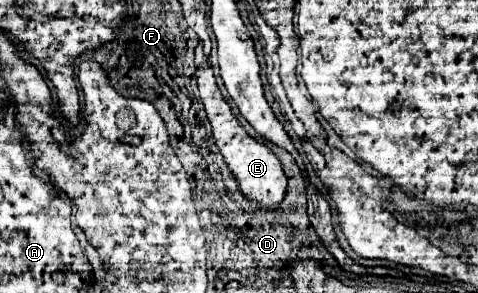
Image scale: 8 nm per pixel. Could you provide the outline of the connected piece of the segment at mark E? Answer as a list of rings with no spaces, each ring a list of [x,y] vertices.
[[[200,43],[196,47],[196,79],[198,79],[200,99],[202,99],[204,109],[208,113],[208,121],[212,123],[216,145],[218,145],[228,169],[232,171],[234,179],[238,181],[240,193],[244,197],[256,201],[258,209],[266,209],[266,211],[276,209],[282,203],[284,195],[286,195],[286,175],[282,171],[282,165],[280,165],[278,157],[264,143],[250,137],[246,133],[246,129],[238,123],[238,119],[234,117],[230,105],[224,101],[224,97],[222,97],[218,85],[216,85],[216,79],[212,75],[212,67],[208,63],[208,57],[202,53]]]

